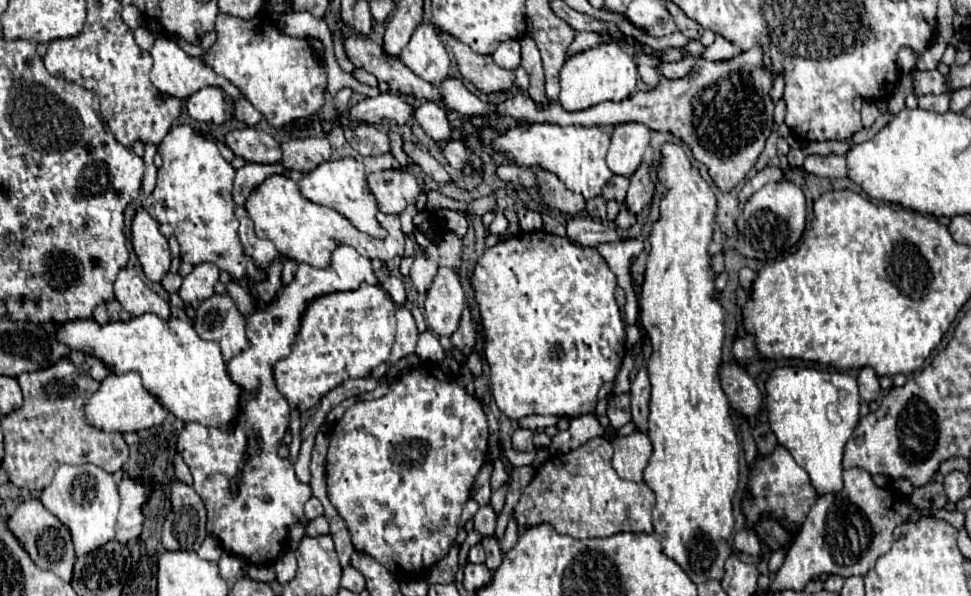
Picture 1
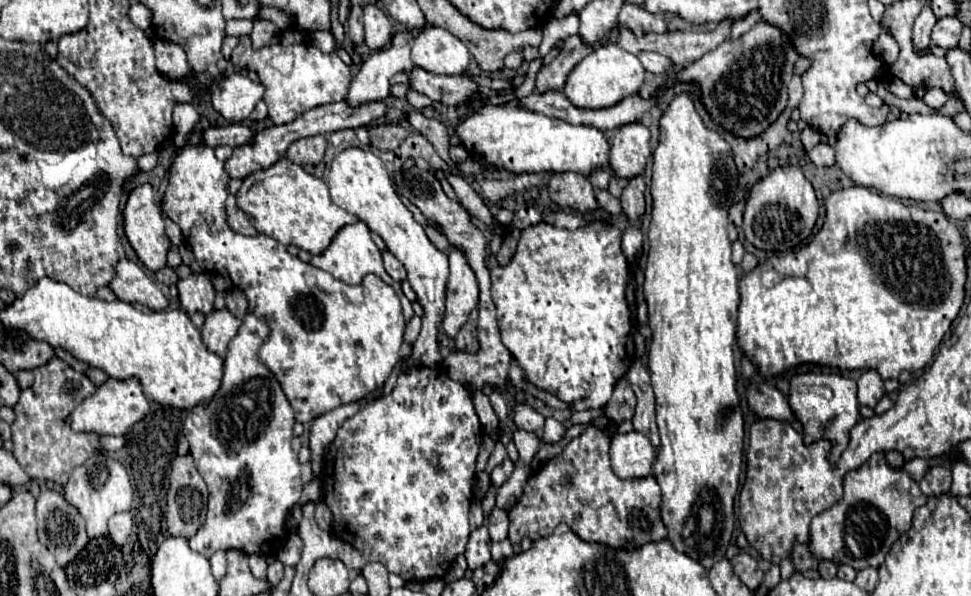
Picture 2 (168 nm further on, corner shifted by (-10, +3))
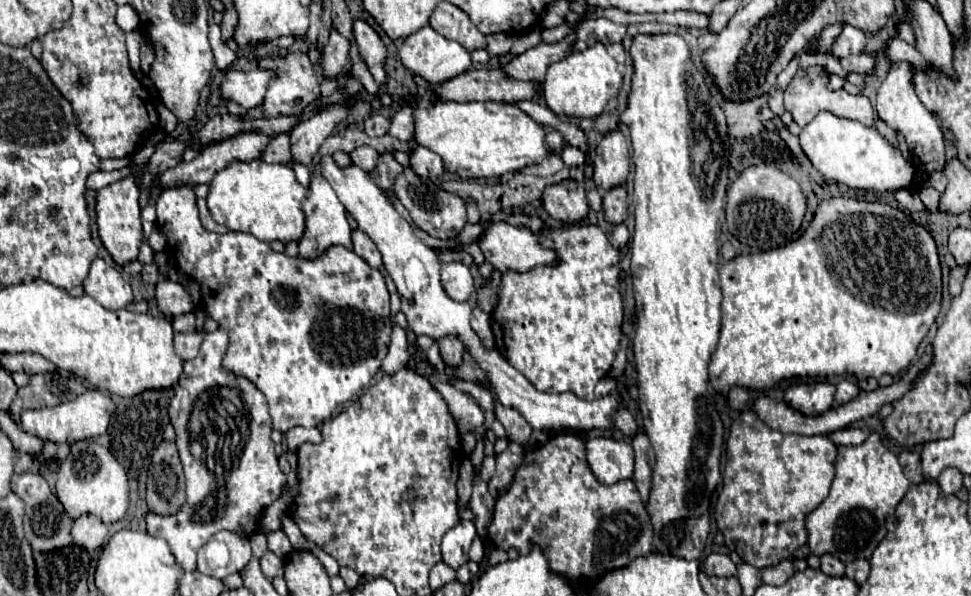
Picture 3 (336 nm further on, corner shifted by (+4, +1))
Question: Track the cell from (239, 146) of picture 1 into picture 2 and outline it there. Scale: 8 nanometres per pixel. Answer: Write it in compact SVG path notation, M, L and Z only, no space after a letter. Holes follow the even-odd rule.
M226 125L226 127L212 127L202 131L202 143L208 147L218 147L218 145L228 145L228 147L240 147L244 143L250 143L254 137L254 131L244 127L244 125Z

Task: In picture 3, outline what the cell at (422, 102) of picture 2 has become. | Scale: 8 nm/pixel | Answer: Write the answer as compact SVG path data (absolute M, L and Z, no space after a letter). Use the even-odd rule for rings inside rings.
M362 19L354 21L354 37L356 37L356 43L358 43L358 51L360 51L362 59L366 61L368 71L372 73L374 81L378 85L384 85L386 83L386 75L384 75L382 63L384 63L384 57L386 57L386 47L384 47L382 39Z

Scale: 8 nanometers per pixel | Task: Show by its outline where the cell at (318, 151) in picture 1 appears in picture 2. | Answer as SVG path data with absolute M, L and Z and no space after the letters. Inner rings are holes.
M314 135L314 137L304 137L304 139L298 139L294 141L288 151L286 151L286 157L296 163L296 165L316 165L322 161L324 157L324 151L326 151L326 139L324 135Z

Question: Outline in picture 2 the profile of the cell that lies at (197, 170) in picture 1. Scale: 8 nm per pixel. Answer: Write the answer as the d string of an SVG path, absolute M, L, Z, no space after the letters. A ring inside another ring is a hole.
M186 145L170 167L168 189L164 195L162 213L180 225L182 235L196 255L200 267L222 277L230 277L248 299L248 313L266 321L270 327L268 339L260 345L260 361L274 373L284 395L288 397L296 421L310 423L312 419L340 407L364 399L368 393L384 385L392 373L404 335L404 317L396 291L384 283L378 275L366 275L360 285L348 285L334 279L330 273L300 261L290 255L286 247L266 235L246 237L226 227L226 187L230 177L224 171L224 163L216 159L214 149L206 145Z

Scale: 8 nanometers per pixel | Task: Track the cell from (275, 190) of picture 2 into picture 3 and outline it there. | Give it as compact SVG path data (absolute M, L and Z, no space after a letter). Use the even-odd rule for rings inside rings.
M260 159L250 161L250 163L234 161L226 169L216 173L216 177L212 179L210 195L208 195L208 209L214 221L220 225L226 225L230 231L252 233L256 239L264 243L272 243L272 241L288 243L288 241L300 241L300 237L304 235L304 209L300 209L304 201L304 193L308 193L308 187L296 181L296 175L290 165L270 165Z

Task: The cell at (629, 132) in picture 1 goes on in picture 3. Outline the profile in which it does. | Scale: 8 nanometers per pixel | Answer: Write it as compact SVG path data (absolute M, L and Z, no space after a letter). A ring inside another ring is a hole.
M610 131L596 147L594 183L602 189L622 185L630 171L628 143L620 131Z

